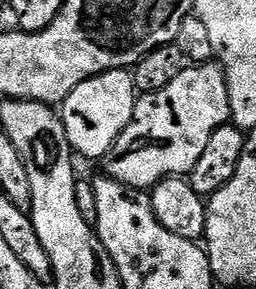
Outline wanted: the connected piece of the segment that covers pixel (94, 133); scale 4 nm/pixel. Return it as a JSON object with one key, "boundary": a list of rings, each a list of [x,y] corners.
{"boundary":[[[112,69],[79,83],[79,87],[75,87],[75,91],[71,91],[71,95],[67,95],[67,99],[59,106],[63,131],[67,131],[67,143],[74,154],[78,158],[86,157],[89,161],[100,162],[105,158],[115,139],[119,139],[119,135],[123,135],[123,131],[131,123],[138,96],[137,88],[133,85],[133,74],[129,69]]]}

